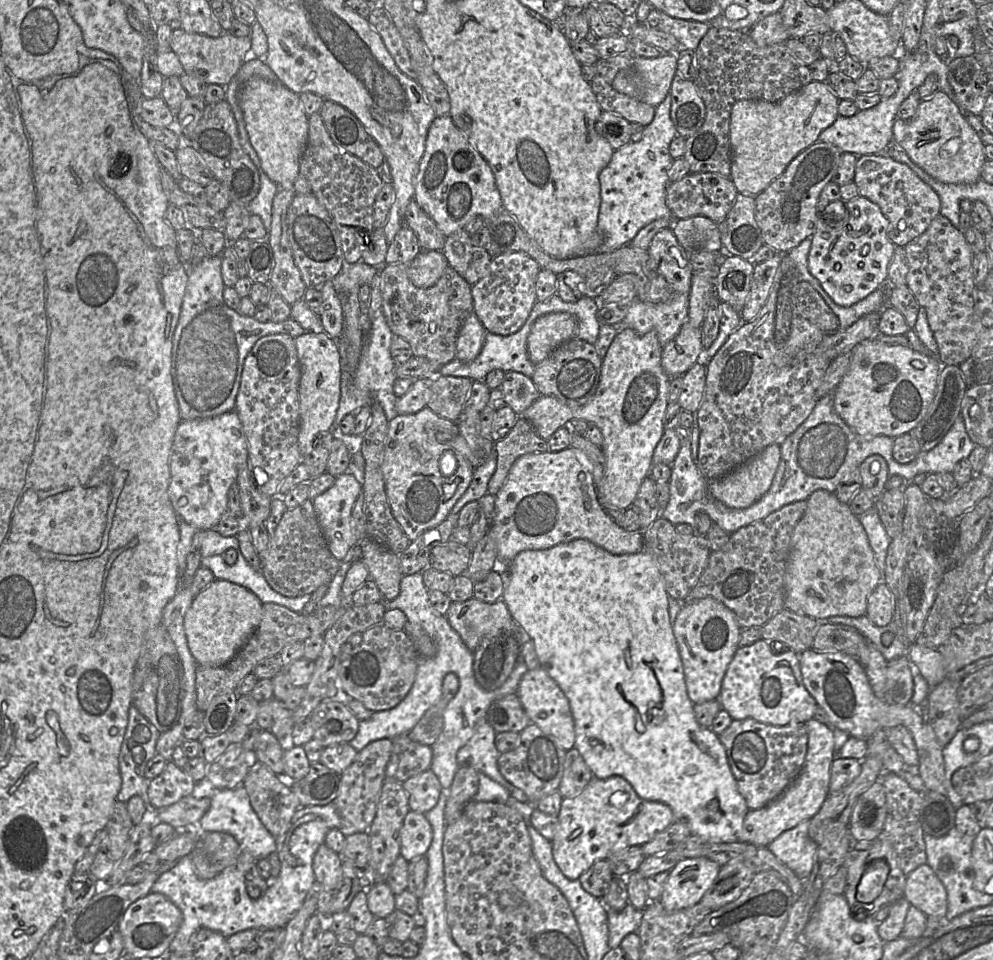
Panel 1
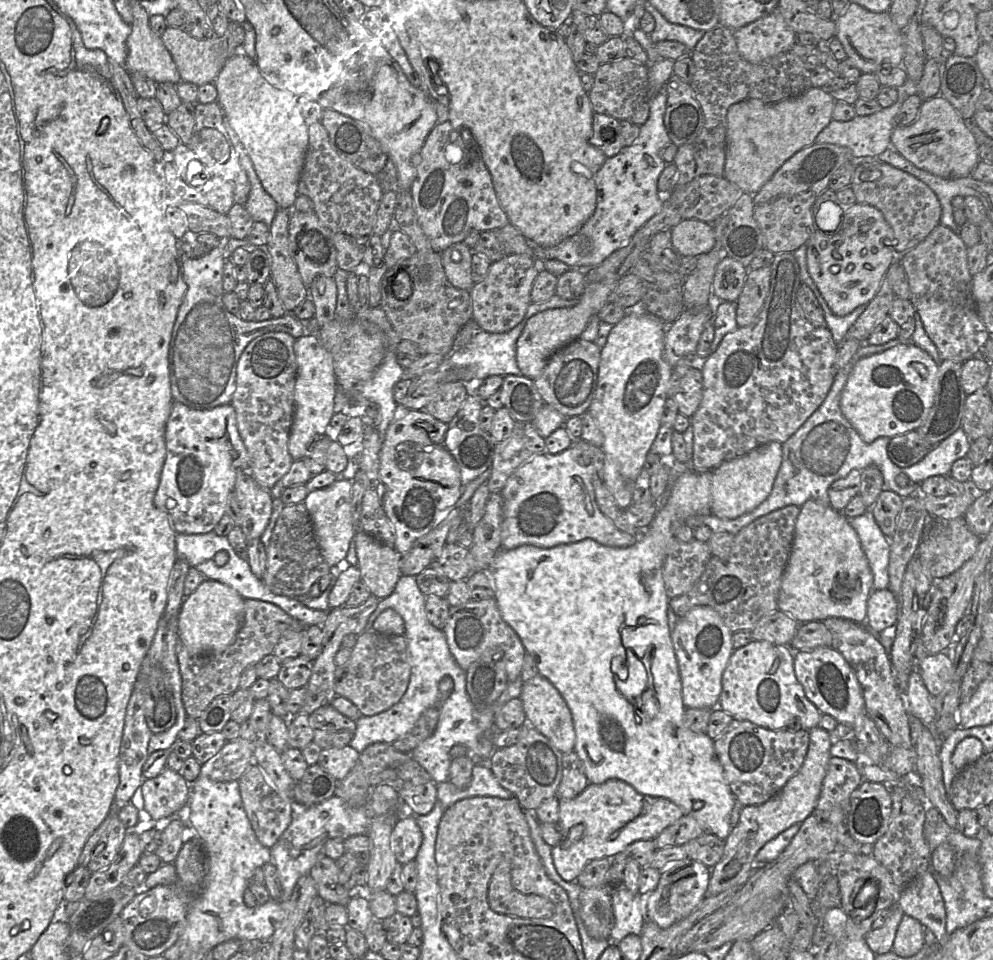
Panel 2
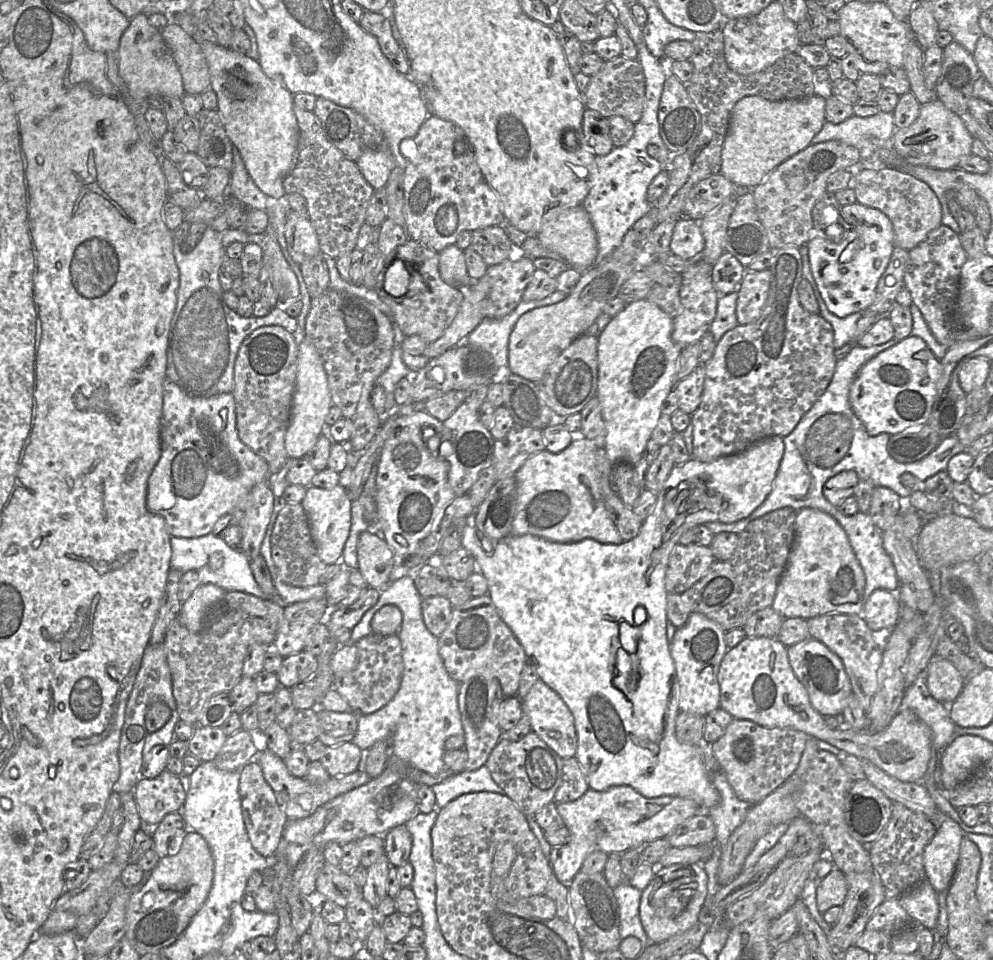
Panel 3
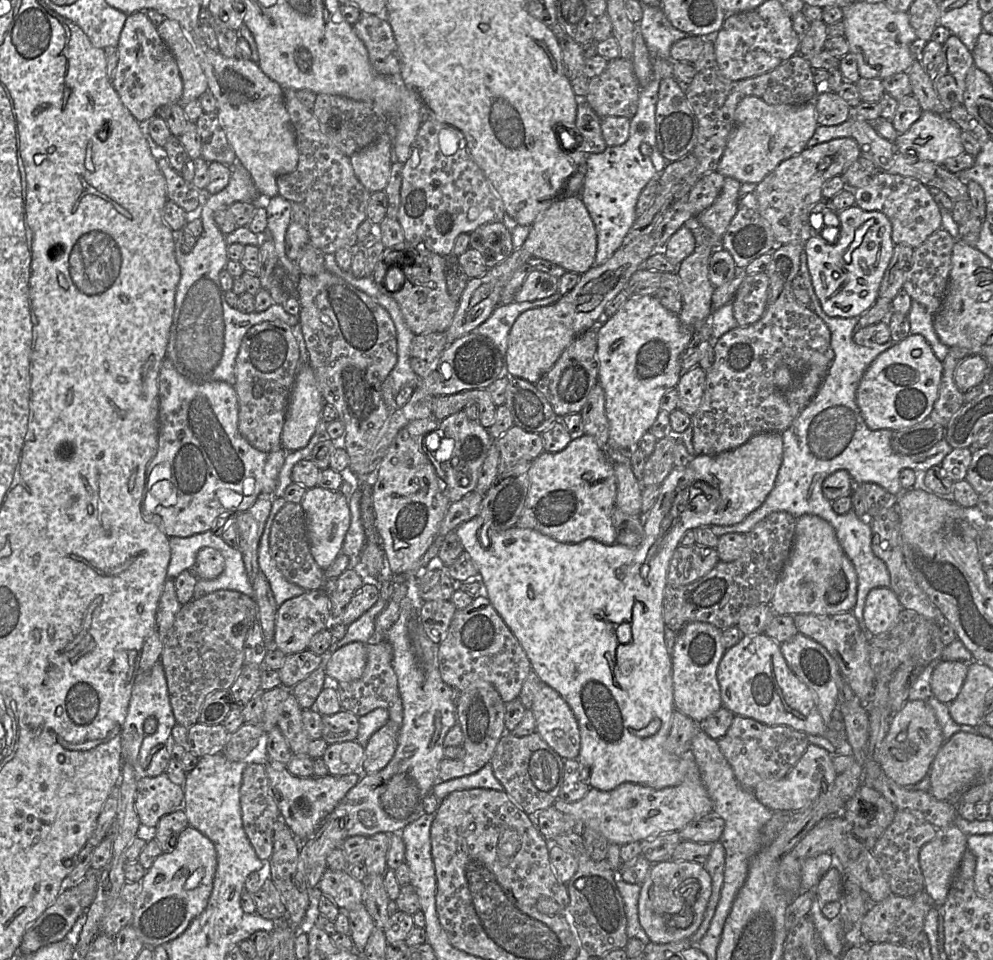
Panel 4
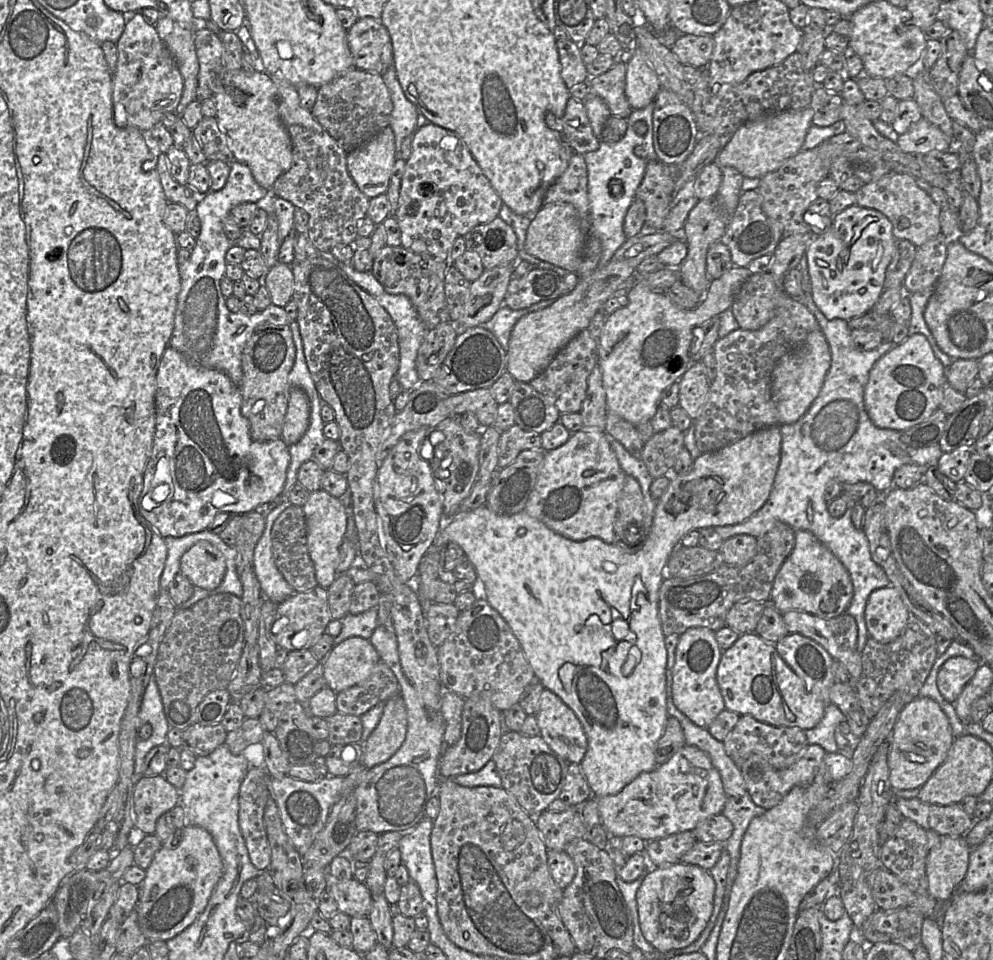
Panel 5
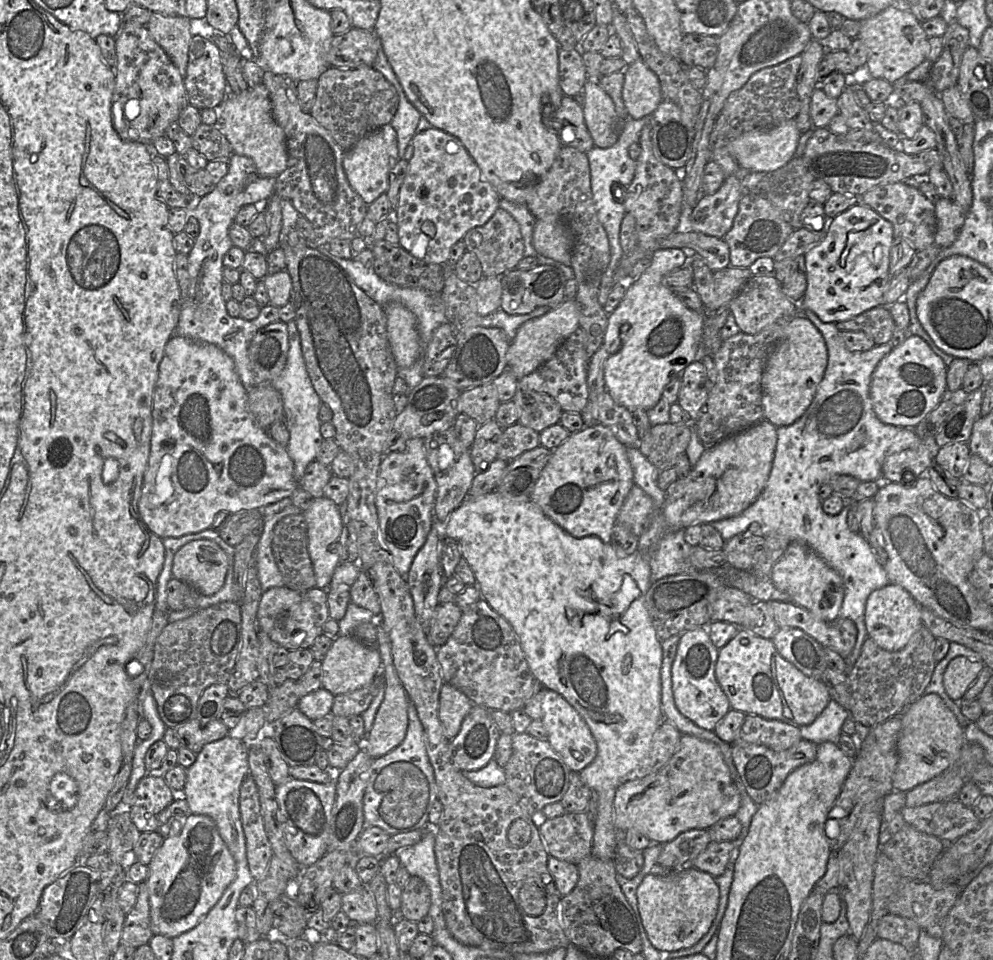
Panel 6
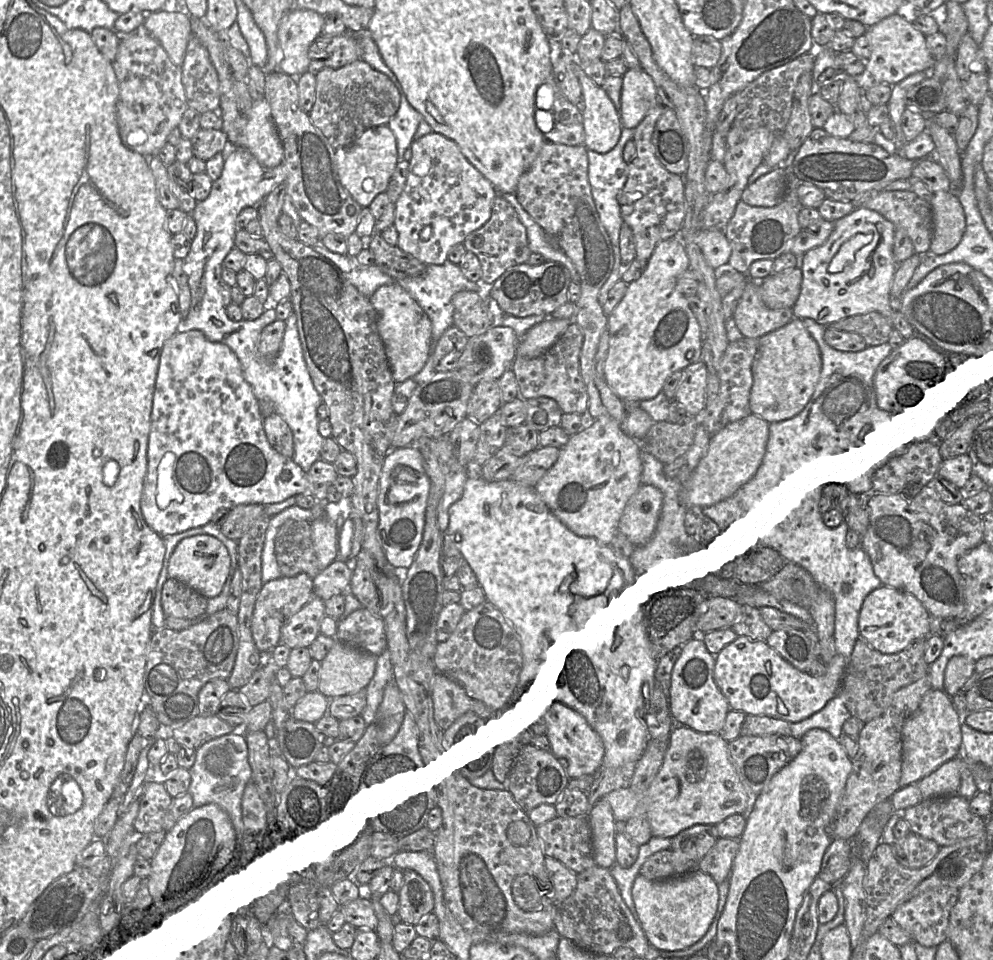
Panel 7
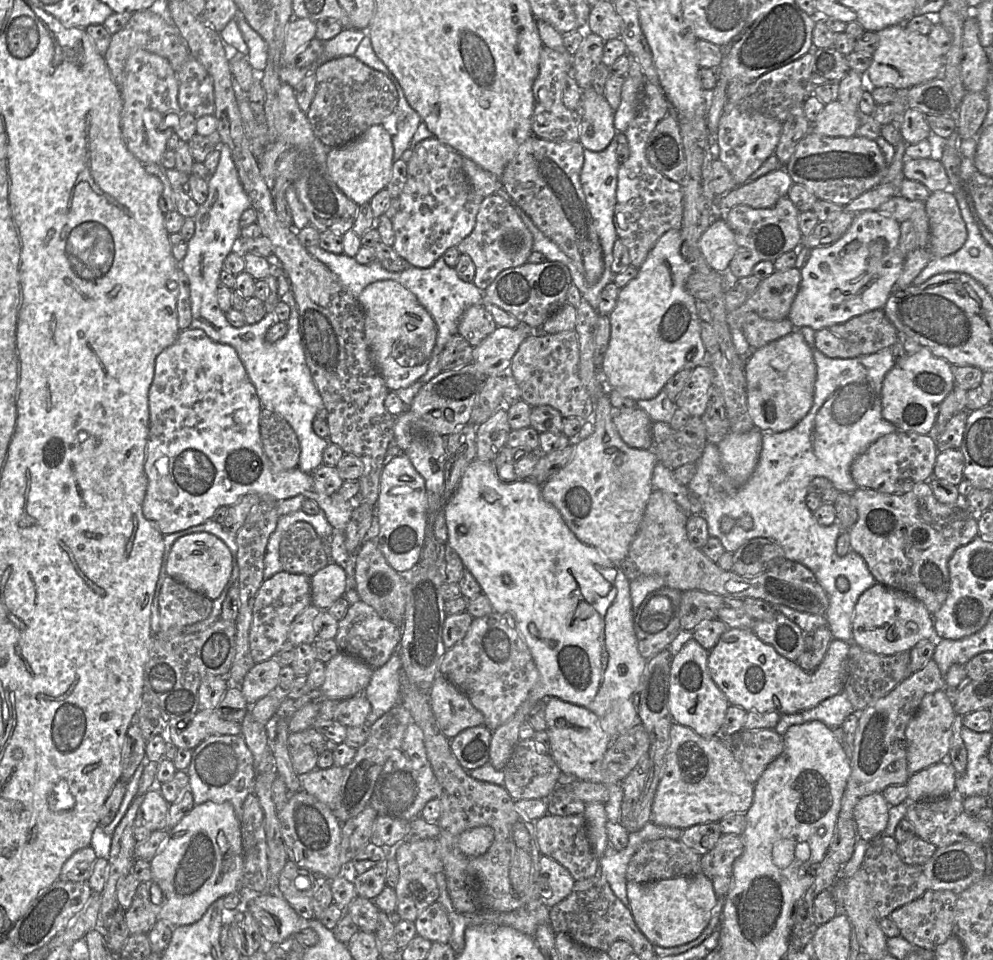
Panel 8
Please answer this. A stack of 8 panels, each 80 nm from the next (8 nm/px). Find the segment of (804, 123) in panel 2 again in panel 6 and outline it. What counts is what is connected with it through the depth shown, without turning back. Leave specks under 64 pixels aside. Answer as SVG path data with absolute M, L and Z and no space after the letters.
M794 118L775 127L746 132L731 140L726 148L741 170L772 173L783 167L795 156L800 135L801 133Z

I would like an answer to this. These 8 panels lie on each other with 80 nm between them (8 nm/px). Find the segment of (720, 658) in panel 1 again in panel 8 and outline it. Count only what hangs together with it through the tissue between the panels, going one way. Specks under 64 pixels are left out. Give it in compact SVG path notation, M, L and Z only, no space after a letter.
M690 637L671 662L668 706L672 720L704 737L719 735L730 705L710 676L708 651Z

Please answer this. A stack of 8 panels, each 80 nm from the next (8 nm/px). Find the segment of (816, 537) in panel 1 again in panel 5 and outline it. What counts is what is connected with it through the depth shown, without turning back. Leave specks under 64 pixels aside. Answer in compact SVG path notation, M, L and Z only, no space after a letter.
M796 530L794 536L794 547L774 578L770 604L780 613L796 610L820 618L830 619L845 613L853 597L848 571L812 533Z

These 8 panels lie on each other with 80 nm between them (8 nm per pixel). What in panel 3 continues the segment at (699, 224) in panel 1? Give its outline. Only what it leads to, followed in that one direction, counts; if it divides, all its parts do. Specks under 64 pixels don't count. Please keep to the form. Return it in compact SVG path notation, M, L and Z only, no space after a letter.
M689 218L678 219L671 238L670 250L683 260L694 259L705 247L699 222Z

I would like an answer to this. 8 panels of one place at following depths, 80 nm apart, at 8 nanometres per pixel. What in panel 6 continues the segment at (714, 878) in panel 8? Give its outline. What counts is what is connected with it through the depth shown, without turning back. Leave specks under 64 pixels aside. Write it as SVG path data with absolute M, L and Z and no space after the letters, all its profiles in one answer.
M711 841L707 847L690 863L690 866L707 872L714 878L725 871L730 862L736 859L736 846L732 841Z

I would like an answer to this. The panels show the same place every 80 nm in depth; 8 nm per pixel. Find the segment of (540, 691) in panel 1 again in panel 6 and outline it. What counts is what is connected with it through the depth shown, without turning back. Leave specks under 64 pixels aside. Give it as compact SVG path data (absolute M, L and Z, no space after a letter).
M542 689L541 721L547 731L547 741L569 769L579 773L595 759L597 755L596 741L585 720L564 697L553 690Z

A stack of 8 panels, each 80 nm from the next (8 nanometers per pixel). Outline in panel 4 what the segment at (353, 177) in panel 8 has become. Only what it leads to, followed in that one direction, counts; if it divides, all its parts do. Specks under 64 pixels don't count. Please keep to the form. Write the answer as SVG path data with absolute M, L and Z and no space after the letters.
M387 133L380 135L366 148L350 156L355 176L369 193L383 191L389 181L391 139Z

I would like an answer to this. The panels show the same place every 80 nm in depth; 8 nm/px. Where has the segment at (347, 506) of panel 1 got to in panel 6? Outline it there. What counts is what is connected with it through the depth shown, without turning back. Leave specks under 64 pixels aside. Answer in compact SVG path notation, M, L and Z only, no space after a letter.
M326 496L314 498L304 510L308 527L308 552L316 577L316 587L329 589L336 567L340 564L339 538L344 526L339 506Z

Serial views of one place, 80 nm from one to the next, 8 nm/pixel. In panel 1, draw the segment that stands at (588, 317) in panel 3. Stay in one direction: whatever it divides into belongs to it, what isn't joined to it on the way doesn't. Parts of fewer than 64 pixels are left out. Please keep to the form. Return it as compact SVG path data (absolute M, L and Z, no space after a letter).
M567 312L548 313L538 317L527 339L527 352L534 365L541 363L555 348L575 338L577 319Z

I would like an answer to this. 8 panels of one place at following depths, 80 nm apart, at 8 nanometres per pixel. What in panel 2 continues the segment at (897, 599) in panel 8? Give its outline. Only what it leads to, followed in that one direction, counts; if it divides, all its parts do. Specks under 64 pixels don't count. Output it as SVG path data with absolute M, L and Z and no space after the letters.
M889 589L872 591L867 599L866 625L874 632L894 626L898 618L896 598Z

